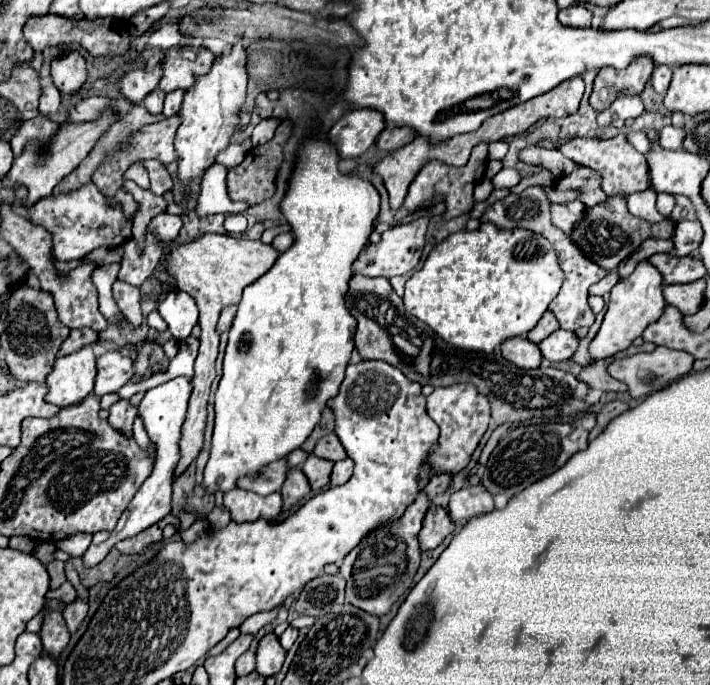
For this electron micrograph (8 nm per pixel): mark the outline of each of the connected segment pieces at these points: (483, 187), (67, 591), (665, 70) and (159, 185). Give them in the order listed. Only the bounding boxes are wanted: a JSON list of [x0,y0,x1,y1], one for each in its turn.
[[473,178,494,202],[46,582,76,604],[652,66,672,94],[142,160,172,196]]

